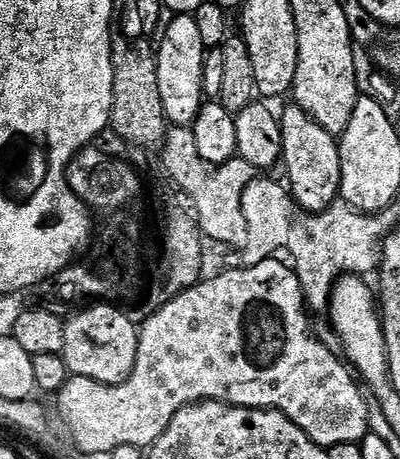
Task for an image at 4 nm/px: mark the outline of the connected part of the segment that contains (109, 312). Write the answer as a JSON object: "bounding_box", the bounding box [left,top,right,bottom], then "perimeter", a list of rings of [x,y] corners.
{"bounding_box":[63,306,138,386],"perimeter":[[[93,306],[65,322],[63,357],[70,375],[90,378],[108,386],[125,382],[135,368],[138,327],[126,316],[124,309]]]}

